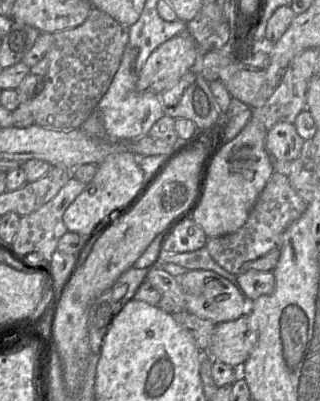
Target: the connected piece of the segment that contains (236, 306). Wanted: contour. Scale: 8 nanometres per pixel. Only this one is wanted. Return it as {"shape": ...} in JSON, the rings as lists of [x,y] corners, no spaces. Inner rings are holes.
{"shape":[[[188,270],[181,276],[174,276],[180,283],[186,301],[186,310],[215,324],[234,321],[249,314],[249,300],[243,292],[228,279],[210,270]]]}

